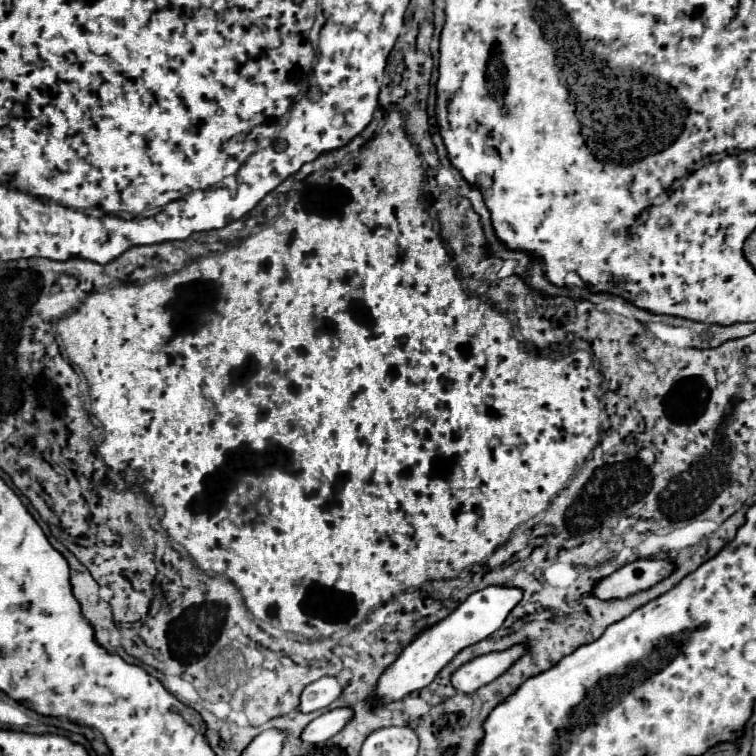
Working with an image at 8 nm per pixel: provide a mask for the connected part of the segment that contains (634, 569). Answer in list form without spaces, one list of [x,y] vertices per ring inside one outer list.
[[[641,558],[613,572],[613,576],[601,580],[601,584],[597,584],[593,594],[601,600],[627,598],[665,580],[673,570],[675,562],[671,558],[659,558],[659,560]]]

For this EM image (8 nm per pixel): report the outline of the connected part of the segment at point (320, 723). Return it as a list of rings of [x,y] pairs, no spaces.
[[[335,708],[331,712],[325,712],[305,728],[301,740],[305,740],[305,742],[325,742],[331,736],[335,736],[337,732],[341,732],[341,728],[351,718],[353,718],[351,708]]]

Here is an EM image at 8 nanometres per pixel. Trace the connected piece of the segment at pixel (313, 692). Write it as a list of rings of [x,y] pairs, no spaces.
[[[323,676],[317,682],[309,684],[301,694],[301,710],[313,712],[319,708],[329,706],[333,700],[337,700],[343,692],[345,684],[339,682],[337,676]]]

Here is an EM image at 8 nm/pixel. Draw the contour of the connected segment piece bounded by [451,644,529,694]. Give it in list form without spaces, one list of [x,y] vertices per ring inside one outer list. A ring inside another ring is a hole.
[[[513,644],[507,650],[501,652],[489,652],[483,656],[477,656],[469,664],[463,664],[451,678],[457,692],[475,692],[481,686],[493,682],[503,672],[507,672],[523,654],[527,654],[527,644]]]

